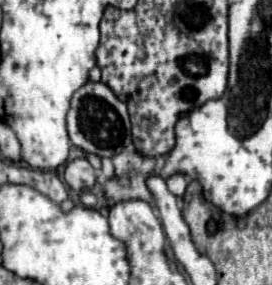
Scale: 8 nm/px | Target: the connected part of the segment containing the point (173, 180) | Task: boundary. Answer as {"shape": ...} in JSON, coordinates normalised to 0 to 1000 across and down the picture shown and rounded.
{"shape":[[[643,607],[643,614],[629,614],[614,628],[614,656],[621,656],[621,670],[636,684],[658,684],[665,691],[680,677],[680,656],[688,656],[688,621],[673,607]]]}

